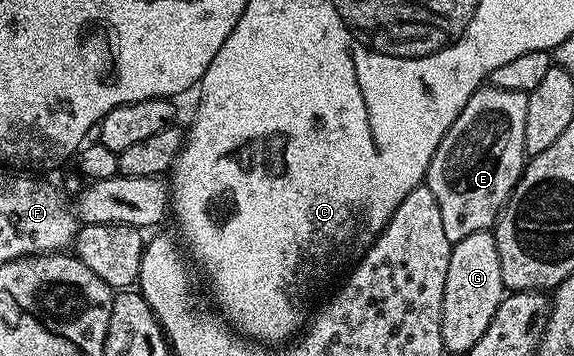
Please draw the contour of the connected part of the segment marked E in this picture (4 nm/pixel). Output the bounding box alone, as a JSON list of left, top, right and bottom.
[424,84,528,244]

